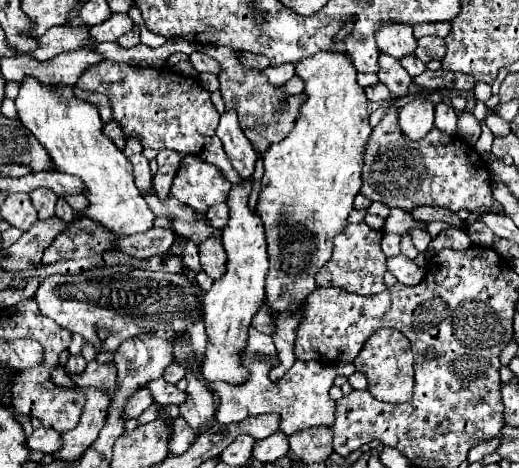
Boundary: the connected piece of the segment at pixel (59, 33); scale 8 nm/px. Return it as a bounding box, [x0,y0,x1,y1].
[30,26,88,62]

